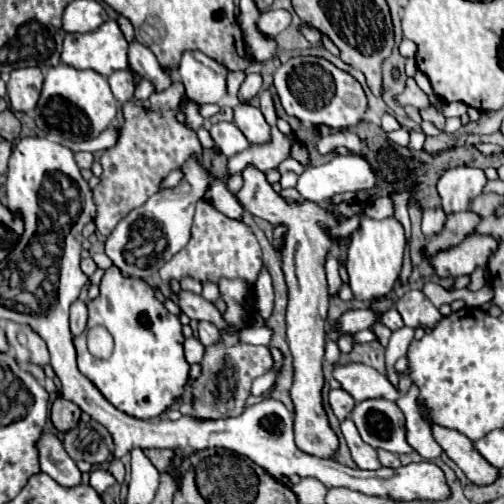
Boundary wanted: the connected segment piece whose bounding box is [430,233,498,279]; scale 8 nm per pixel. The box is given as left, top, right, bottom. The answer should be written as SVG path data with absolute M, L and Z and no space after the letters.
M470 233L460 245L440 251L430 257L430 265L440 279L470 275L476 267L486 267L498 243L490 235Z

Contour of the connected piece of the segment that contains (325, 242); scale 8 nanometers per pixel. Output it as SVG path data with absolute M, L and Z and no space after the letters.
M248 165L242 171L242 179L244 179L244 187L238 193L240 203L256 217L262 217L266 221L270 221L272 225L278 223L286 223L288 225L288 233L286 233L286 243L282 247L282 269L286 275L286 283L288 283L288 311L286 311L286 323L288 323L288 345L290 345L290 353L294 359L294 383L290 389L290 397L294 401L294 437L296 437L296 445L300 451L322 457L322 459L334 459L338 453L338 437L332 431L326 411L322 407L322 387L324 387L324 375L322 375L322 361L324 361L324 345L326 345L326 311L328 311L328 285L326 285L326 273L324 273L324 259L326 253L332 249L334 241L326 235L326 227L336 225L340 219L344 217L352 217L356 213L362 211L360 205L356 203L340 203L340 205L328 205L328 207L320 207L312 201L304 201L302 205L298 203L286 203L274 189L272 185L266 181L264 173L252 165Z

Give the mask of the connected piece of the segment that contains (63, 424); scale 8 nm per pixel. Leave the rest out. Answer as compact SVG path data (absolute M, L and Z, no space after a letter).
M58 397L52 403L52 409L50 409L50 419L52 419L54 427L58 431L62 431L62 433L74 429L78 425L78 421L80 421L80 415L82 415L80 407L74 405L72 401L64 399L64 397Z

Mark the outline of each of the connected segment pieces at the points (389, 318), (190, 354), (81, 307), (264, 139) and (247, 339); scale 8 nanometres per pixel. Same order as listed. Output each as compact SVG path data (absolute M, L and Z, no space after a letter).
M392 307L392 309L388 309L382 317L380 317L380 321L388 327L388 329L400 329L400 327L404 327L404 323L402 323L402 317L400 317L400 313Z
M188 337L184 341L184 353L186 353L186 361L190 365L192 363L198 363L204 357L204 345L196 337Z
M74 301L70 307L70 331L72 335L80 335L86 329L86 319L88 319L88 309L84 301Z
M238 103L234 107L234 123L252 145L262 145L270 141L270 125L266 123L258 107Z
M264 324L262 327L246 327L241 331L241 341L252 345L268 346L272 330Z

